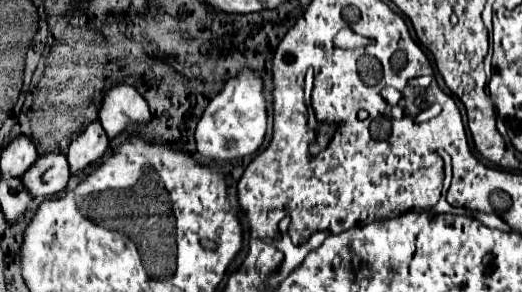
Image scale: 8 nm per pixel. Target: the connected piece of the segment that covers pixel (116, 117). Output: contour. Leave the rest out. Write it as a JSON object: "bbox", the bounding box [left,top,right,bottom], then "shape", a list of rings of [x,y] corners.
{"bbox":[99,83,151,139],"shape":[[[127,83],[113,87],[99,111],[99,121],[109,139],[121,135],[127,127],[143,127],[151,121],[149,107],[145,99]]]}

